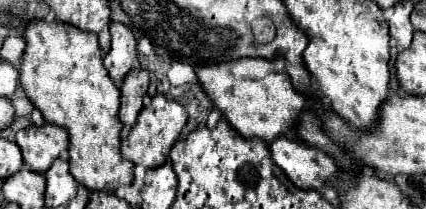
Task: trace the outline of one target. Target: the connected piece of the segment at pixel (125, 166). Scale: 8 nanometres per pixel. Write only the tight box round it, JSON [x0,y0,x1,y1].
[19,21,135,193]

